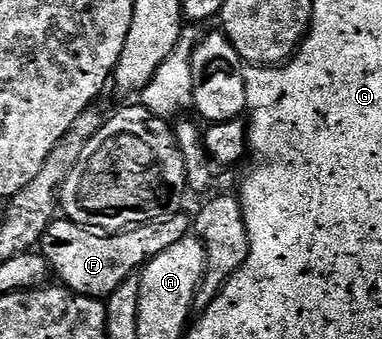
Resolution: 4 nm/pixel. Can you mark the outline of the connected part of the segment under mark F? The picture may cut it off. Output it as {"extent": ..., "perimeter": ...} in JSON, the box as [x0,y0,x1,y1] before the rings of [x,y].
{"extent":[40,211,192,298],"perimeter":[[[185,211],[177,212],[175,216],[169,216],[163,220],[152,220],[149,224],[139,224],[135,227],[125,229],[113,234],[99,234],[97,231],[80,226],[76,222],[65,218],[55,218],[42,235],[40,251],[47,262],[49,271],[59,276],[61,283],[69,288],[71,292],[78,292],[82,296],[93,296],[105,298],[111,296],[129,276],[135,275],[146,264],[156,258],[156,254],[164,254],[168,246],[176,246],[184,237],[191,235],[192,220]]]}

